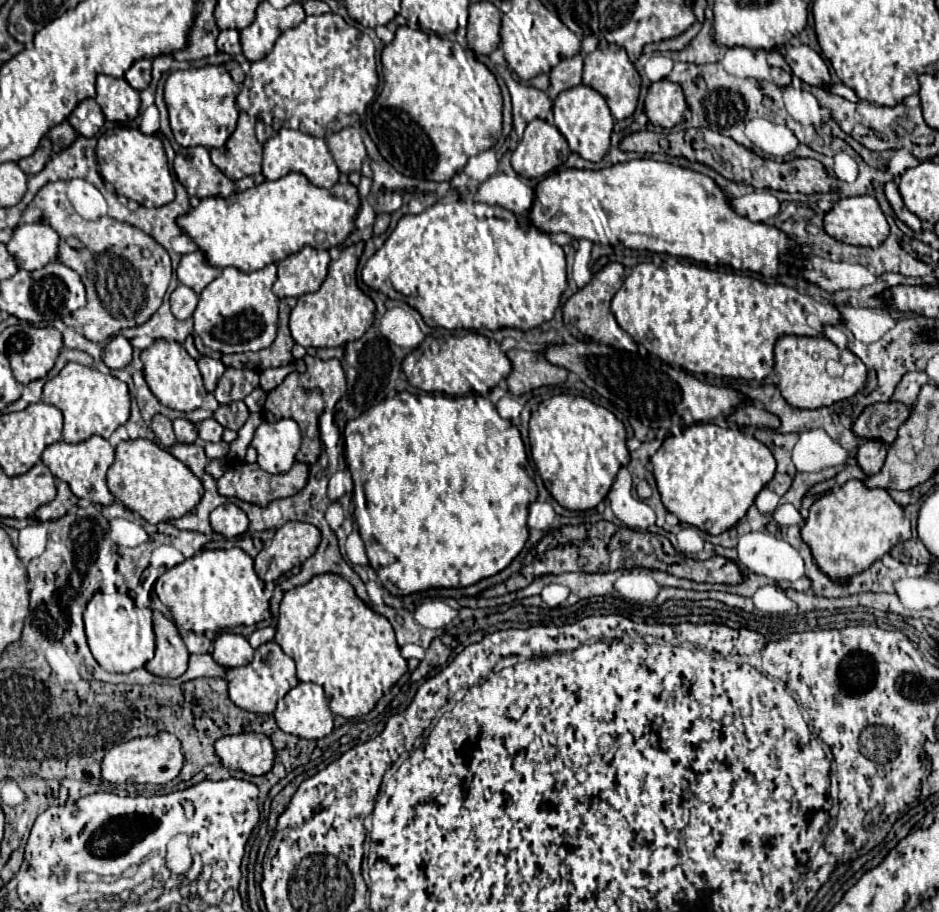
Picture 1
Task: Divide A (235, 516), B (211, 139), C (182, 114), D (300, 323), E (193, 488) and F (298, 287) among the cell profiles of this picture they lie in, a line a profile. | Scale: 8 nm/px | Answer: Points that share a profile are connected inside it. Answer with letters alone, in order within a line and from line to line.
A
B C
D
E
F

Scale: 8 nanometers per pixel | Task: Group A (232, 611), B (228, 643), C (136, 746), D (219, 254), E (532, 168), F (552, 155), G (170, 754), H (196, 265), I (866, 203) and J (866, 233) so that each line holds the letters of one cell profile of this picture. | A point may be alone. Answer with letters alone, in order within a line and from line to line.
A
B
C G
D
E F
H
I J

